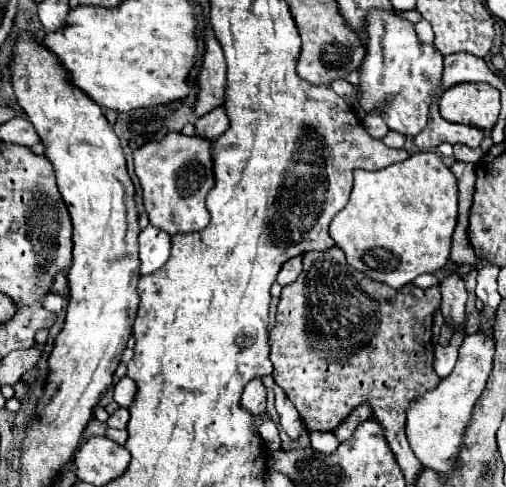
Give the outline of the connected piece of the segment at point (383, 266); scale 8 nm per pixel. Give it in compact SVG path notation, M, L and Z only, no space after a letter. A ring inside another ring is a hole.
M431 151L415 153L403 163L389 165L387 169L379 171L357 169L351 199L333 217L329 225L329 235L333 237L335 245L345 251L347 263L351 267L359 269L373 281L387 283L393 289L401 289L417 275L435 273L447 263L451 251L451 235L457 223L457 197L457 177L441 161L441 157Z

